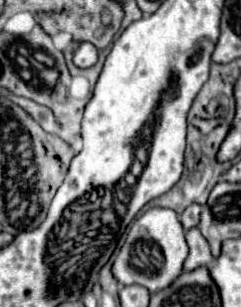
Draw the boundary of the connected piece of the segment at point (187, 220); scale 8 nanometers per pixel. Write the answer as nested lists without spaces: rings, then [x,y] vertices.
[[[190,205],[190,207],[186,207],[184,209],[184,213],[180,215],[180,223],[182,223],[182,227],[188,231],[188,229],[192,229],[192,227],[196,227],[198,225],[198,219],[200,219],[200,205]]]

